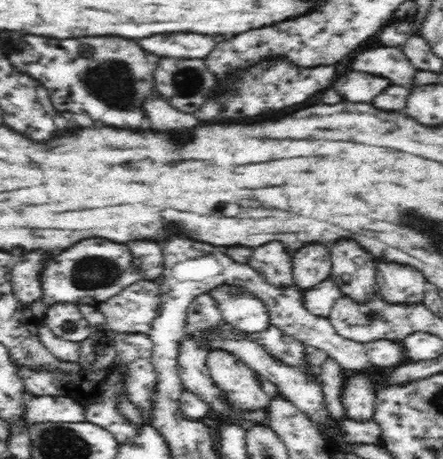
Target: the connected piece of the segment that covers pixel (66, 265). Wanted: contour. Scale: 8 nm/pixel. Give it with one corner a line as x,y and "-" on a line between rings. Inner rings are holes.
82,239
82,243
76,243
74,247
46,261
40,273
41,300
47,307
54,303
88,303
94,306
140,280
144,280
144,277
132,265
128,245
112,243
108,239

